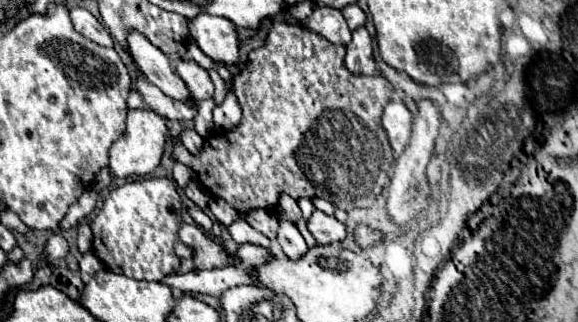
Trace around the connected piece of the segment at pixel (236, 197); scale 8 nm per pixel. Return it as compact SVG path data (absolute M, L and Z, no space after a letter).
M274 23L266 43L250 53L250 67L234 77L234 93L244 111L242 121L232 131L206 139L198 157L190 155L186 147L176 141L174 159L192 167L200 183L240 215L252 209L274 211L282 193L294 199L316 195L344 211L370 207L376 201L374 183L380 175L384 157L392 153L388 135L382 127L382 111L392 97L392 85L382 75L352 75L344 67L344 51L344 45L334 45L314 31L298 25Z

